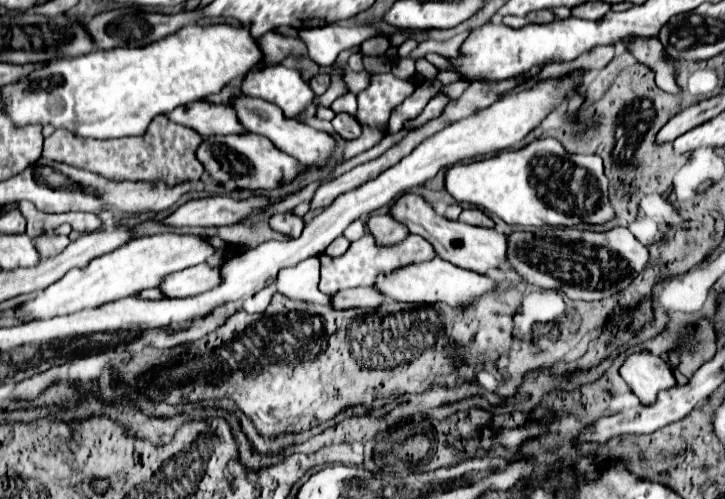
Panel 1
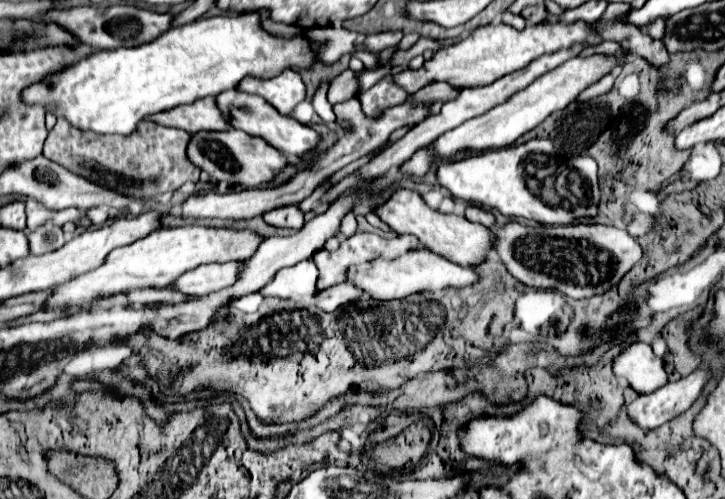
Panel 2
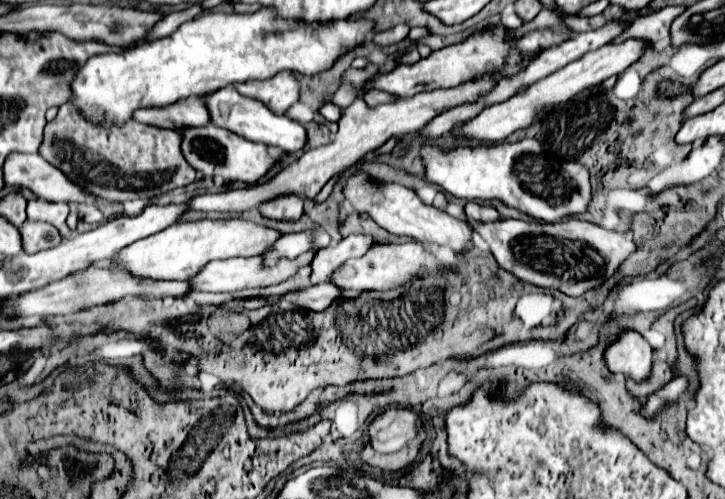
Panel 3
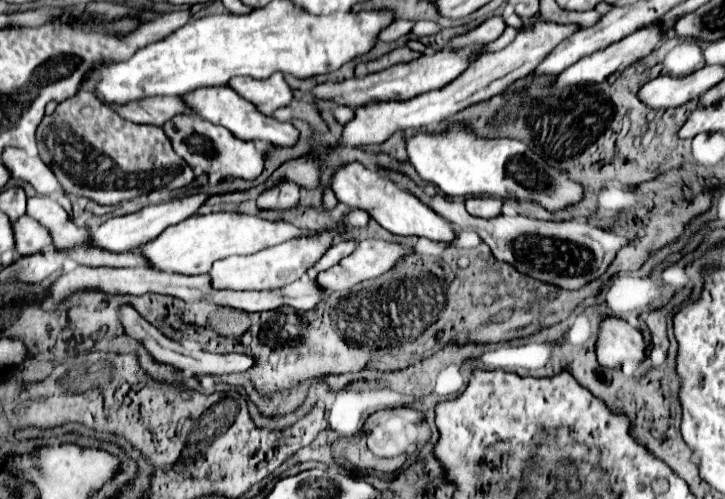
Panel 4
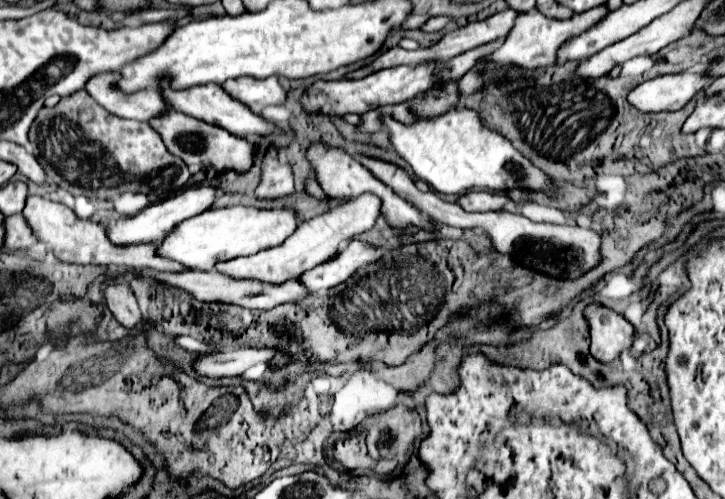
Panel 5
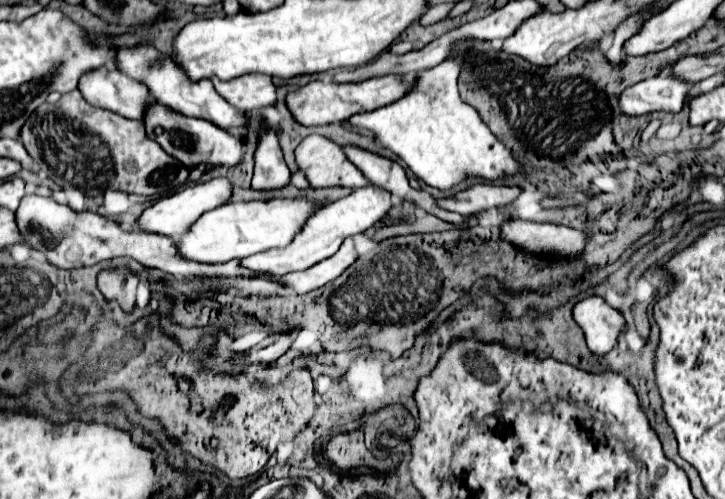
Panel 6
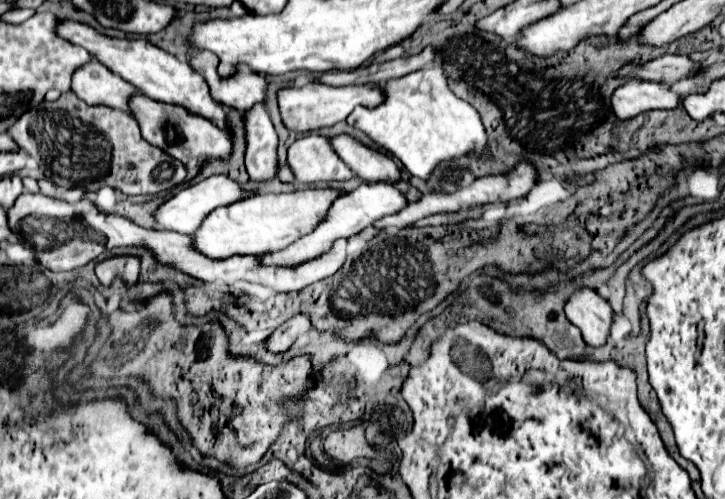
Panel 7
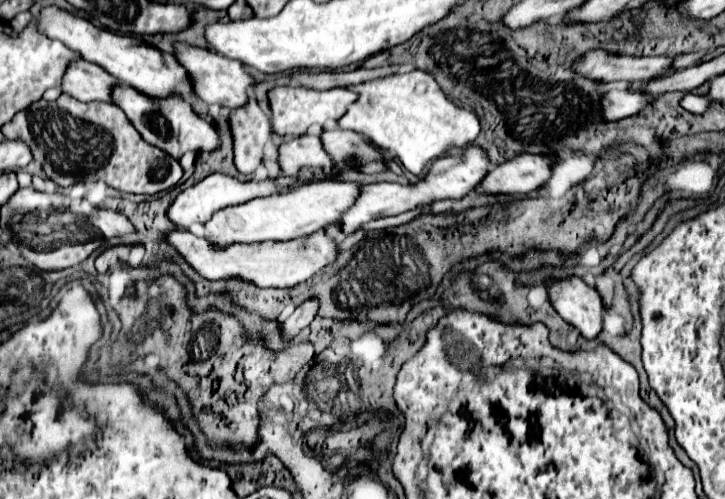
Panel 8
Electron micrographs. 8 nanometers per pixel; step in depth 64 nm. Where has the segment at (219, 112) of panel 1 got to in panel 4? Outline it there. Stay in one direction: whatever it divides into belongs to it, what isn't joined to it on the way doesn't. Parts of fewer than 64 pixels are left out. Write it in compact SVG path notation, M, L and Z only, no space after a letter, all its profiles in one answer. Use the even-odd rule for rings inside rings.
M158 96L156 100L132 100L132 104L124 104L124 108L112 108L122 118L140 124L164 126L174 114L188 112L188 106L180 100L180 96Z

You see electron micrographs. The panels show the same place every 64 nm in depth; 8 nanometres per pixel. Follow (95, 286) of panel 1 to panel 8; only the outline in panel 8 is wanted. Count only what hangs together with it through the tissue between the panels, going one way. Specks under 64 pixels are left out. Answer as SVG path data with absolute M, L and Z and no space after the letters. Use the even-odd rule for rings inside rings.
M330 180L330 182L312 182L298 188L292 188L286 194L254 198L246 204L228 206L216 212L208 222L208 240L216 246L226 246L234 242L264 242L264 240L292 240L308 236L326 224L340 220L340 212L352 206L352 200L360 196L360 184L348 180Z

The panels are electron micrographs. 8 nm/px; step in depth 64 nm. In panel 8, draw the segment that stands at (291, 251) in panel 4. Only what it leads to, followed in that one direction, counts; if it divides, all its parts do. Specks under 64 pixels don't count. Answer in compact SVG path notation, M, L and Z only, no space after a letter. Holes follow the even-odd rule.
M468 144L468 148L464 148L464 154L460 156L440 156L440 160L436 160L426 172L426 176L418 178L416 184L398 184L398 182L368 184L362 188L362 194L356 200L356 204L342 214L340 218L342 230L346 234L352 234L358 226L370 220L376 220L376 218L398 216L402 212L410 212L410 210L416 210L418 206L432 204L432 202L446 200L446 198L460 200L466 194L470 194L476 188L476 184L480 184L480 180L484 180L488 170L490 170L488 152L476 144Z

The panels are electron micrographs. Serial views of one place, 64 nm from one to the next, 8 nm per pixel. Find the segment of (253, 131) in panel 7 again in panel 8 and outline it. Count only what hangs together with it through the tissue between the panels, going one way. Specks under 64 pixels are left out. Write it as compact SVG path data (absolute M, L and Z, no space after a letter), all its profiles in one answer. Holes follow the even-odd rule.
M248 100L244 108L230 112L230 132L234 142L234 166L242 174L254 172L262 166L262 148L270 140L270 120L260 110L256 100Z

